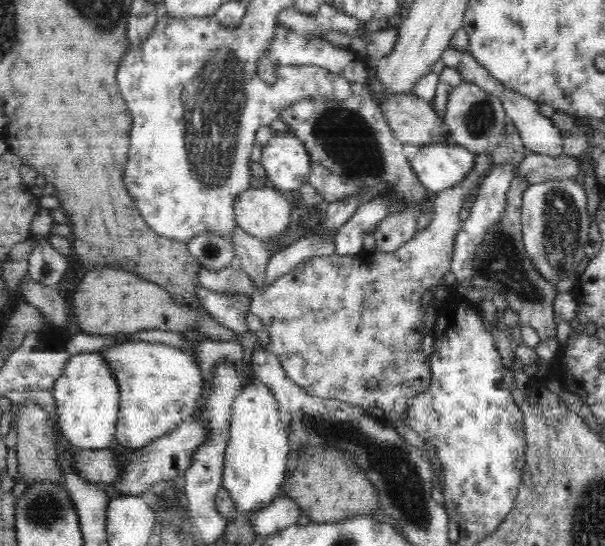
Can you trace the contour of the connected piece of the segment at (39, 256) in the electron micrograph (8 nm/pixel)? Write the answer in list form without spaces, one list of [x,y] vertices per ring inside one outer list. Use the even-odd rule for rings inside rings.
[[[36,237],[31,252],[28,277],[44,287],[57,287],[69,267],[67,257],[50,247],[50,237]]]

